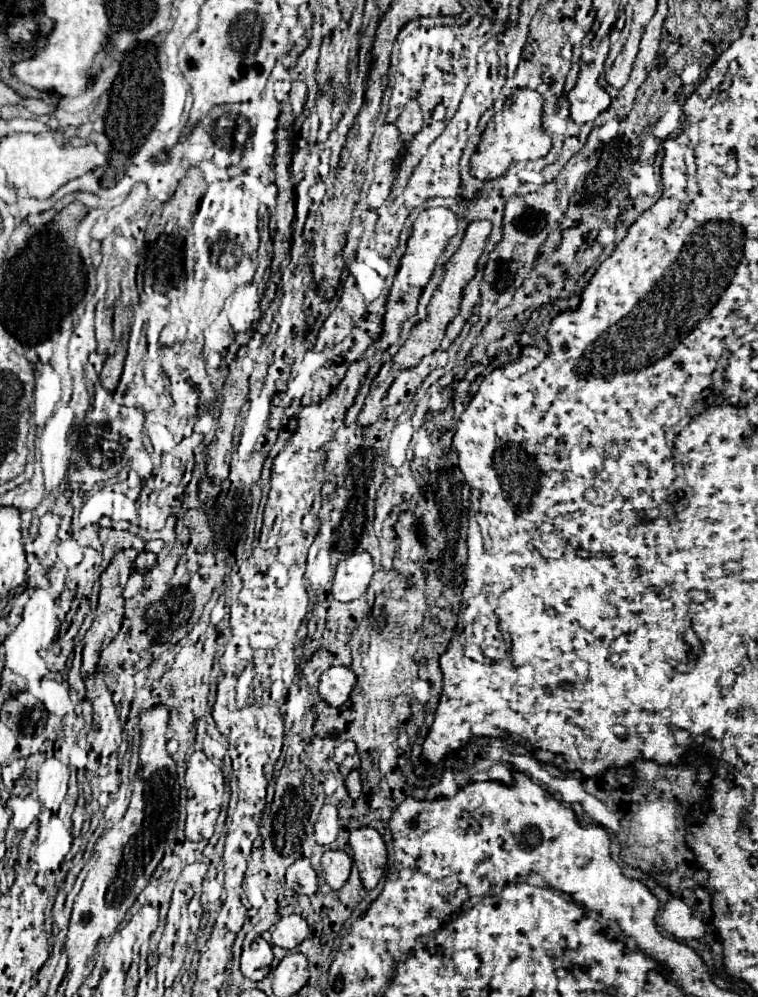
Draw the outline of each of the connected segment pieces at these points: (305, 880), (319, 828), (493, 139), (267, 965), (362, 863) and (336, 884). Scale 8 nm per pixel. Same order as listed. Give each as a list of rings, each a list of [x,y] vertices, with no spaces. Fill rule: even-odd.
[[[299,857],[289,869],[287,869],[287,885],[299,893],[299,895],[315,895],[317,893],[317,873],[311,867],[307,857]]]
[[[325,805],[315,823],[315,839],[319,845],[335,843],[339,833],[339,813],[335,805]]]
[[[521,89],[511,95],[493,121],[487,125],[483,143],[471,157],[471,175],[477,179],[499,179],[507,173],[513,163],[545,157],[551,151],[551,137],[541,127],[545,97],[533,89]]]
[[[257,937],[253,943],[243,947],[240,970],[247,979],[261,981],[271,971],[271,963],[273,963],[273,951],[263,937]]]
[[[361,827],[351,831],[349,843],[353,849],[353,863],[359,867],[363,885],[373,889],[383,877],[387,865],[387,847],[383,837],[373,827]]]
[[[327,849],[321,859],[321,871],[331,889],[341,889],[349,879],[351,857],[341,849]]]

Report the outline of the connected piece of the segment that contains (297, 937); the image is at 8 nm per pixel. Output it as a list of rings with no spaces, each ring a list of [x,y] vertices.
[[[285,915],[271,929],[273,945],[283,949],[295,949],[309,935],[309,925],[301,915]]]

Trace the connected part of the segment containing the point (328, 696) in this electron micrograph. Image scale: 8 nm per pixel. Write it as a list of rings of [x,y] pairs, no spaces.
[[[329,667],[319,679],[319,695],[331,707],[341,707],[355,687],[355,679],[355,673],[347,667]]]

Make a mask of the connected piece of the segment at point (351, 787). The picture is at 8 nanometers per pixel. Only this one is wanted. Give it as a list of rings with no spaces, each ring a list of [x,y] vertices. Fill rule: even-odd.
[[[353,769],[347,779],[345,779],[345,785],[347,785],[347,791],[353,799],[359,799],[361,797],[361,771],[359,769]]]

